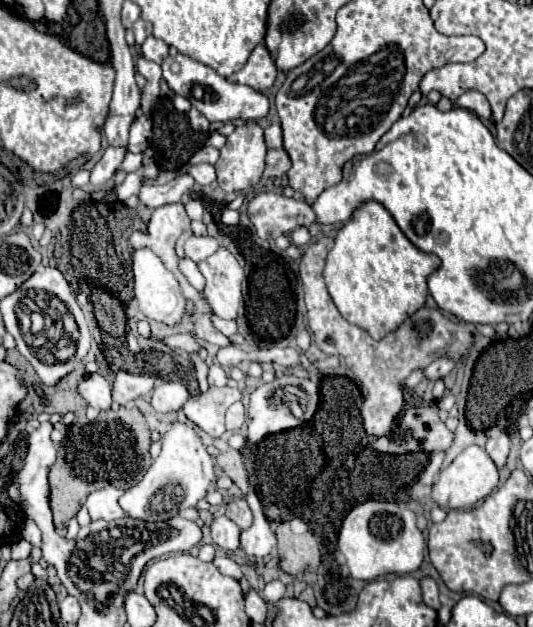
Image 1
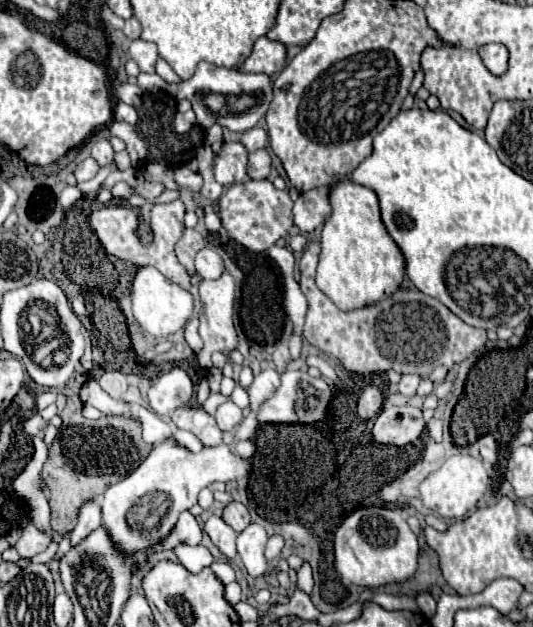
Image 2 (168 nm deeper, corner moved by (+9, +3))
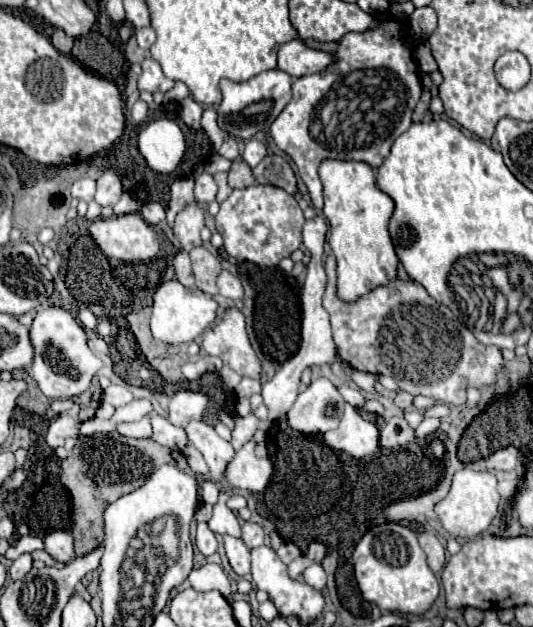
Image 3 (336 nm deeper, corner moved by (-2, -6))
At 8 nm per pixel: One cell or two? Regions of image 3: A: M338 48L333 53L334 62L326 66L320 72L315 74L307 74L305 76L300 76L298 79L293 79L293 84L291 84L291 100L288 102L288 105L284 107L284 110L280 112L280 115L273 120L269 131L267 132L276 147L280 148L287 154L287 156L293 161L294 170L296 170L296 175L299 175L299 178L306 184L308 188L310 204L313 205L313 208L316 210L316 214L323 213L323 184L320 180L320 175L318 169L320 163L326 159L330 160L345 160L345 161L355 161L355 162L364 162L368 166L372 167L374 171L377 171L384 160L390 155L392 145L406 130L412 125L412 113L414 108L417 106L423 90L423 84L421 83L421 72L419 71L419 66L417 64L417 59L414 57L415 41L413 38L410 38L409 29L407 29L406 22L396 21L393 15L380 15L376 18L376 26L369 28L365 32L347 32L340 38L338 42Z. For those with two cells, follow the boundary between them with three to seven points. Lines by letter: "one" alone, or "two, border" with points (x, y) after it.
A: one

